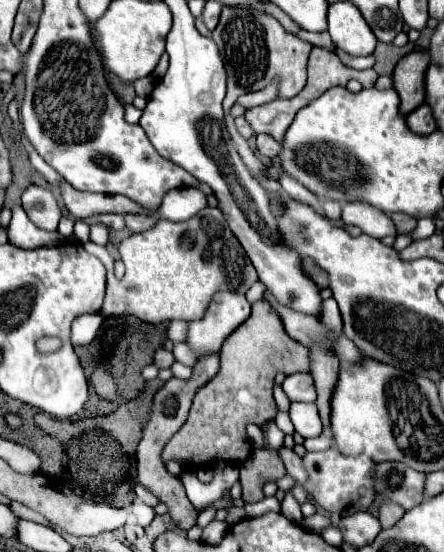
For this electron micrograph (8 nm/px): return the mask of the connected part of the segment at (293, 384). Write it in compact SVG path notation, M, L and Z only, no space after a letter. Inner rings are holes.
M294 373L282 385L290 401L316 401L316 387L310 373Z

